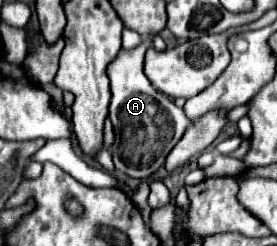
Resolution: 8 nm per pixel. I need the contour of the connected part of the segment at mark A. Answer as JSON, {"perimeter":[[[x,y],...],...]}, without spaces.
{"perimeter":[[[150,37],[146,43],[132,51],[120,51],[118,57],[110,63],[108,77],[110,77],[110,89],[112,89],[112,101],[110,101],[110,119],[114,125],[114,145],[110,147],[112,161],[116,165],[116,171],[122,175],[128,175],[132,179],[148,179],[154,175],[166,159],[166,153],[176,145],[176,141],[182,137],[182,133],[190,127],[190,119],[186,113],[160,113],[162,103],[156,99],[158,91],[150,85],[148,77],[144,75],[144,53],[150,45]]]}

